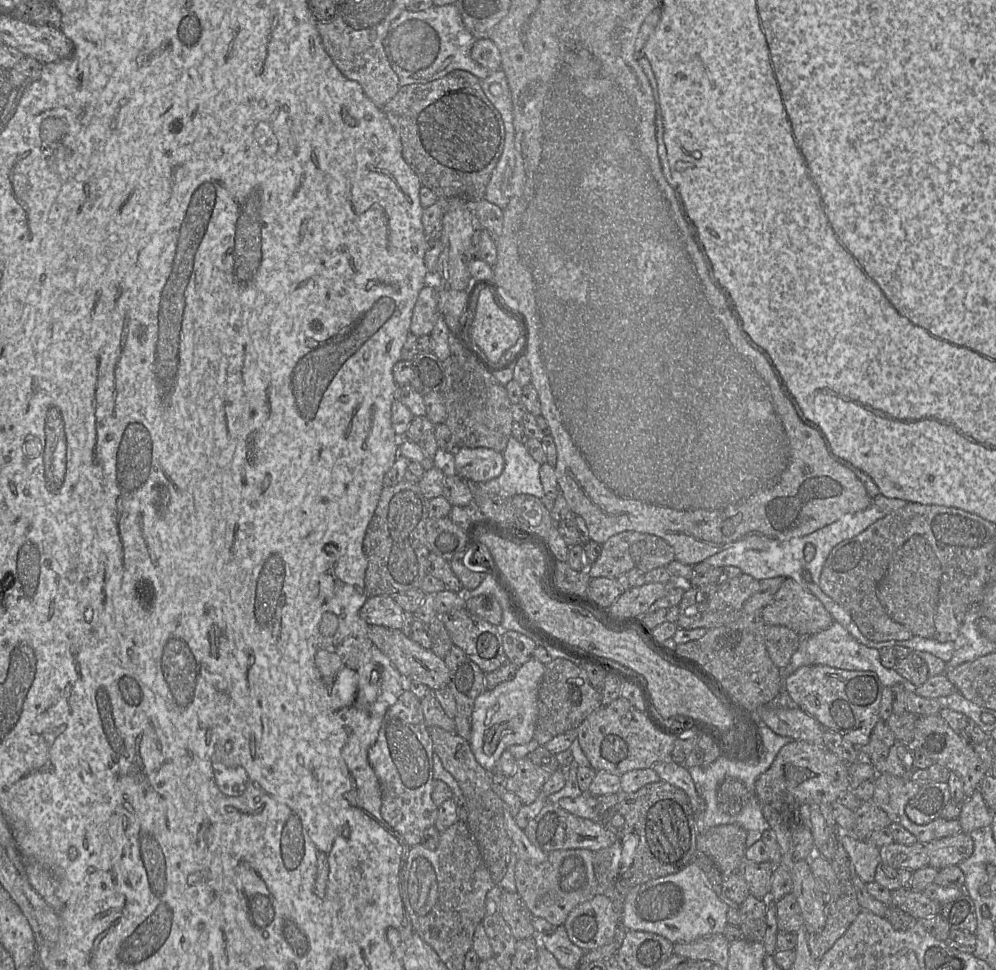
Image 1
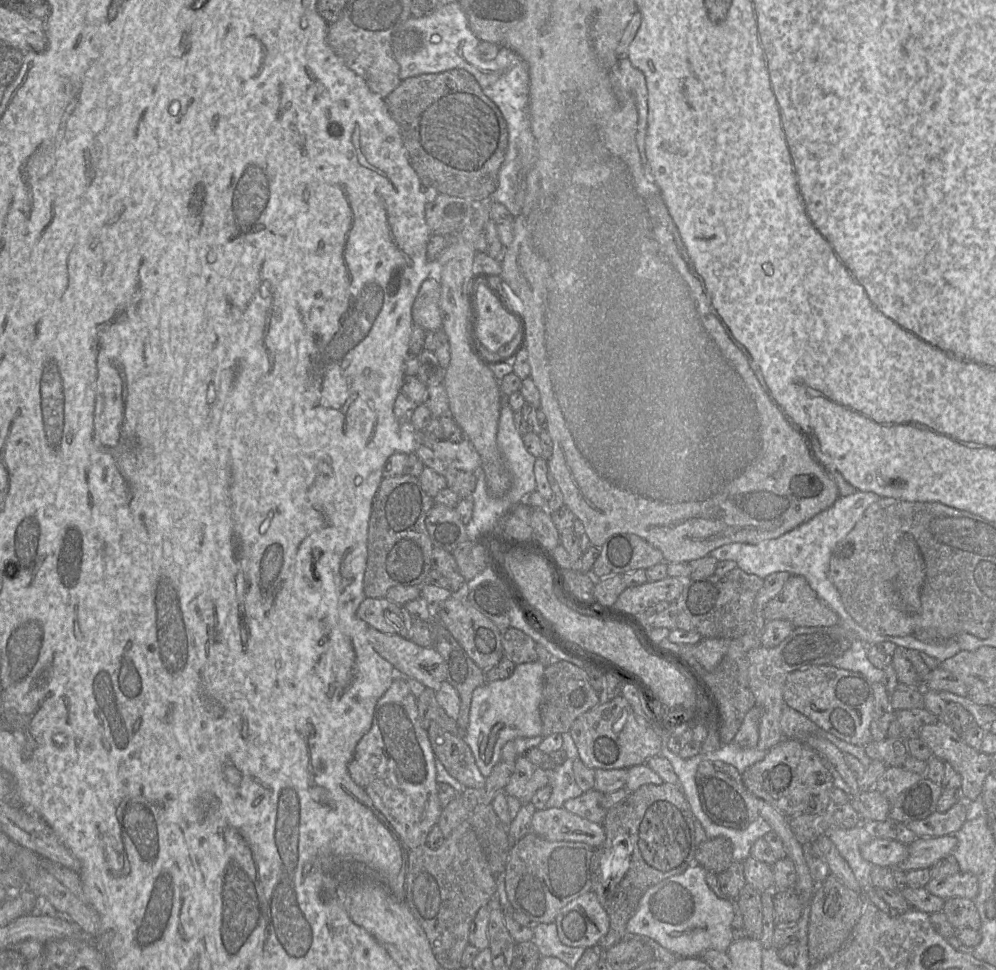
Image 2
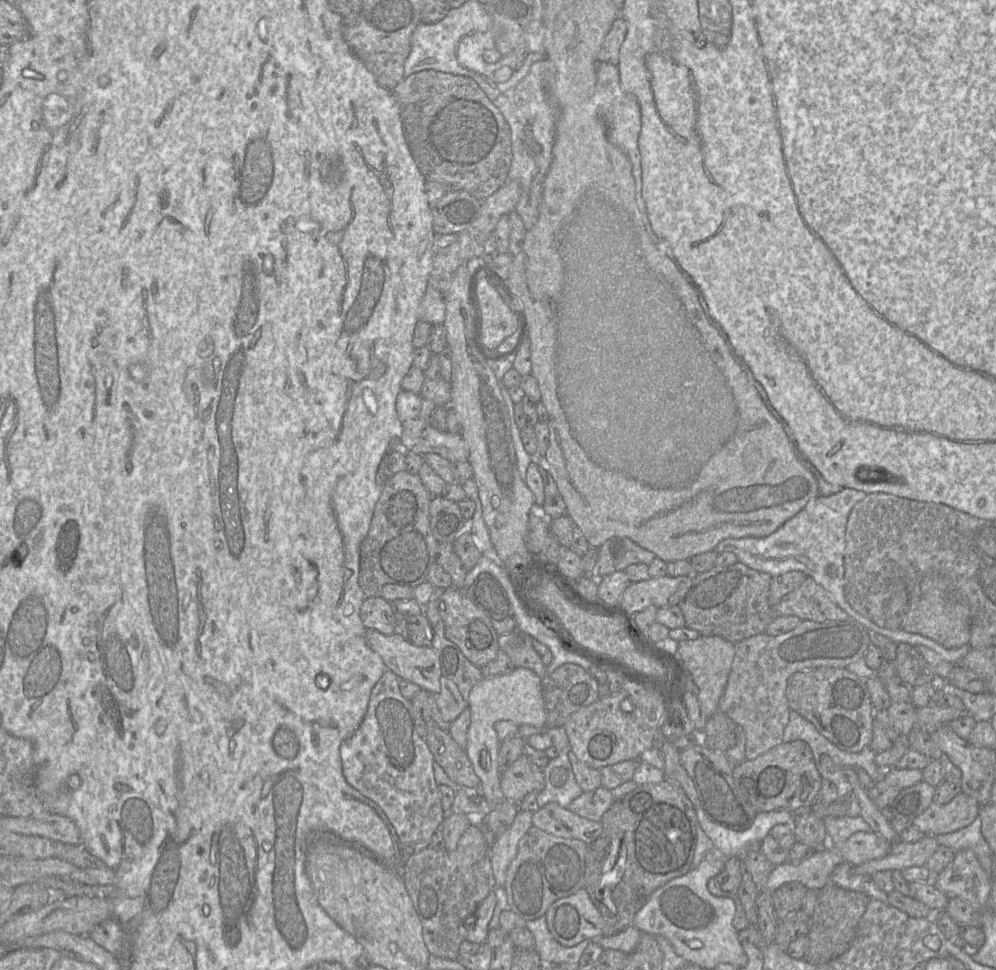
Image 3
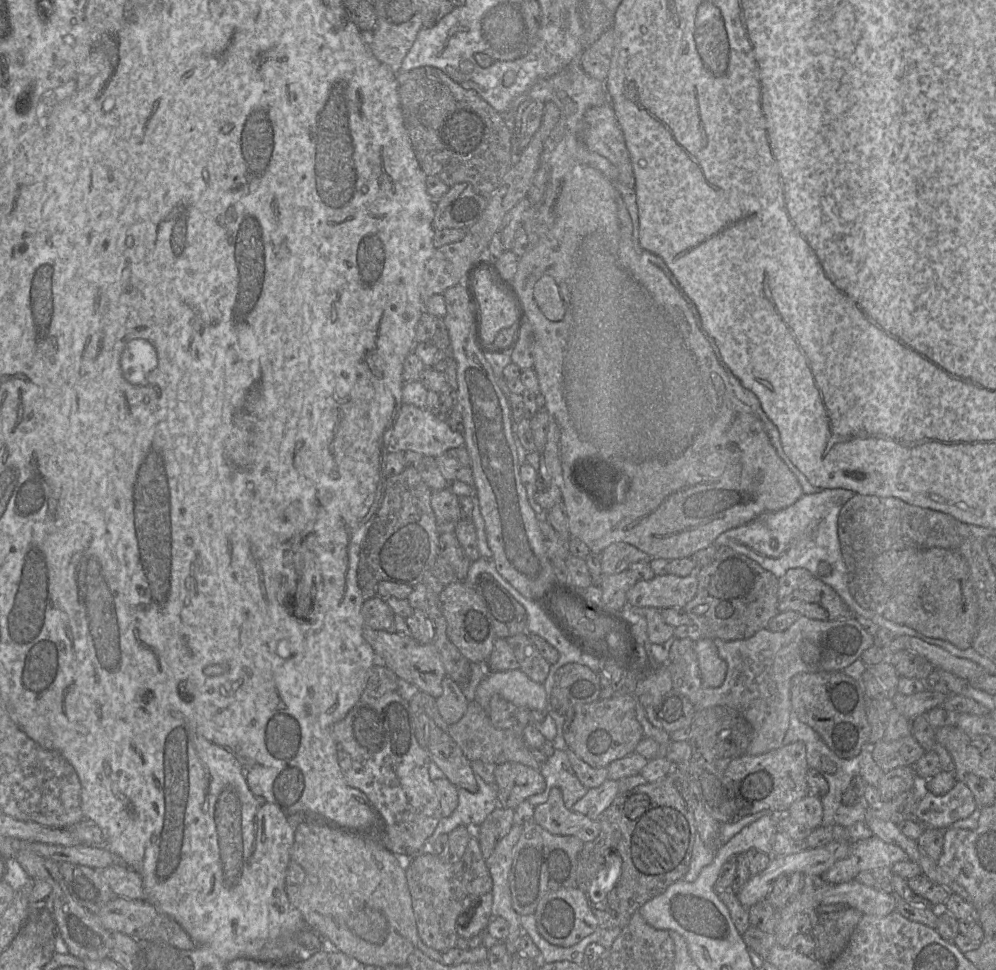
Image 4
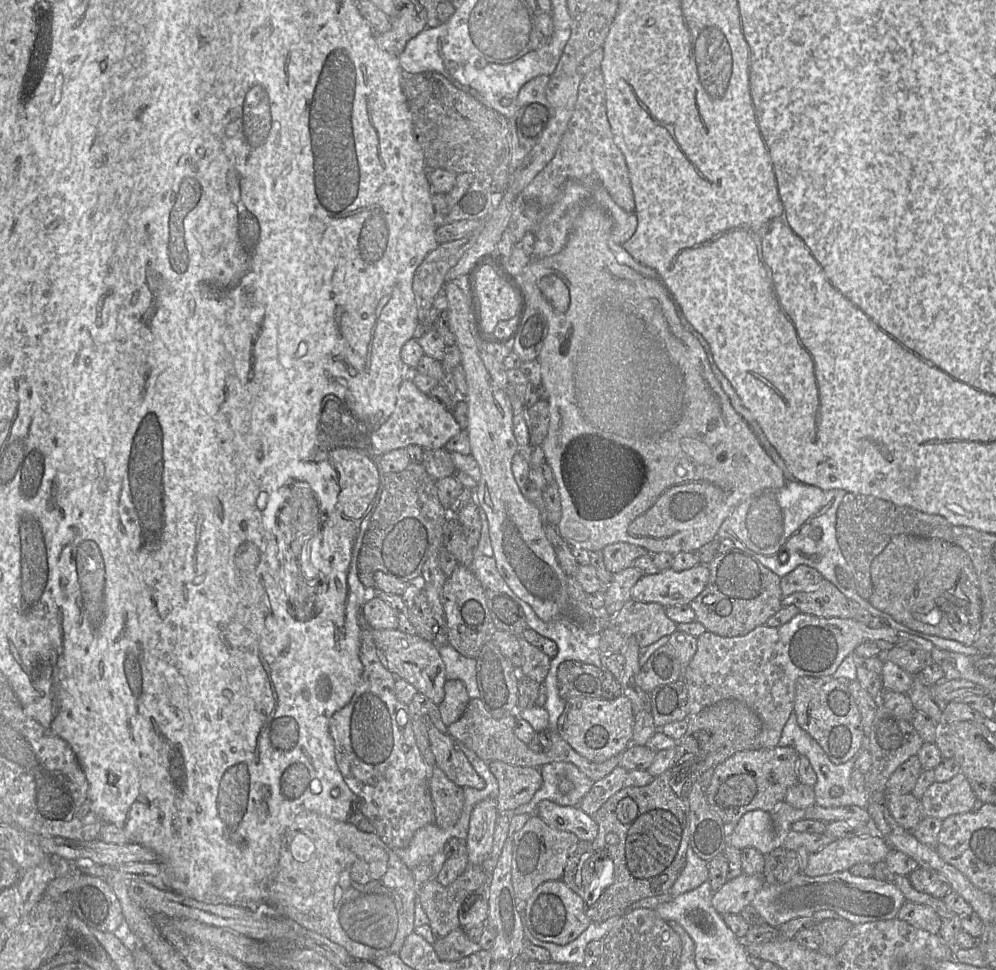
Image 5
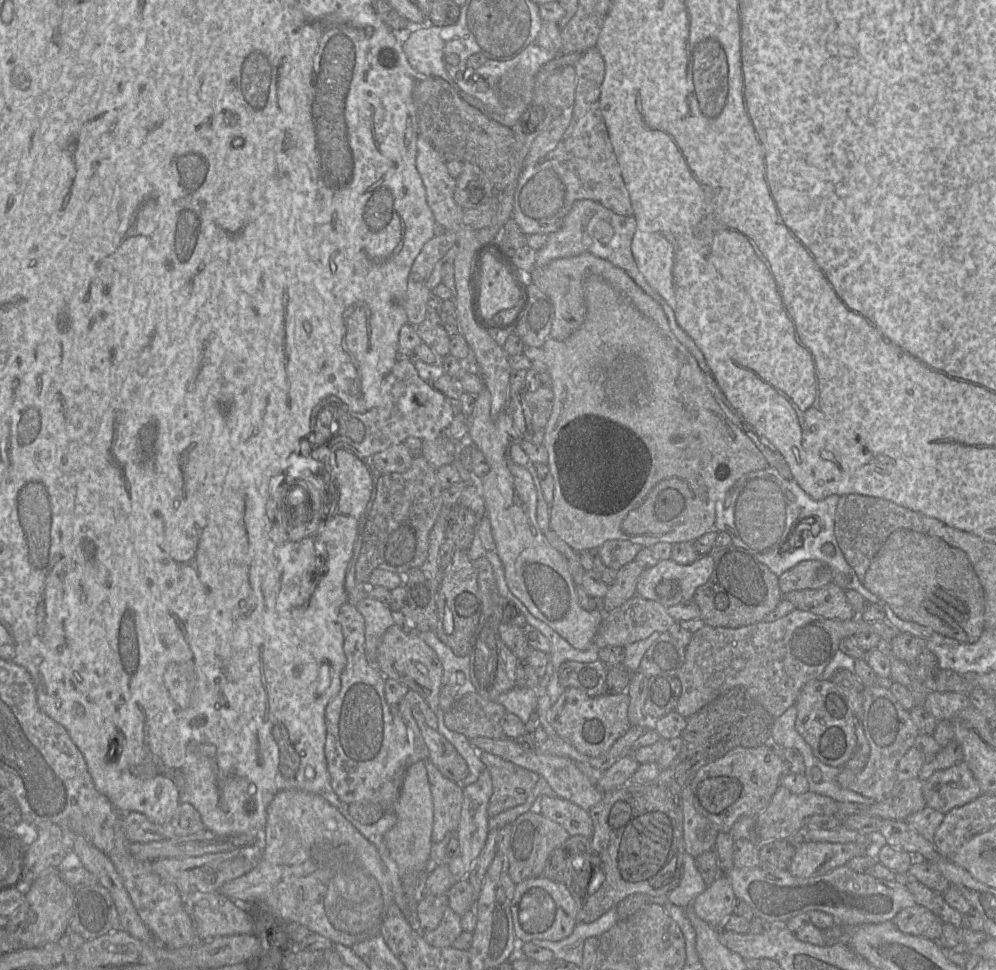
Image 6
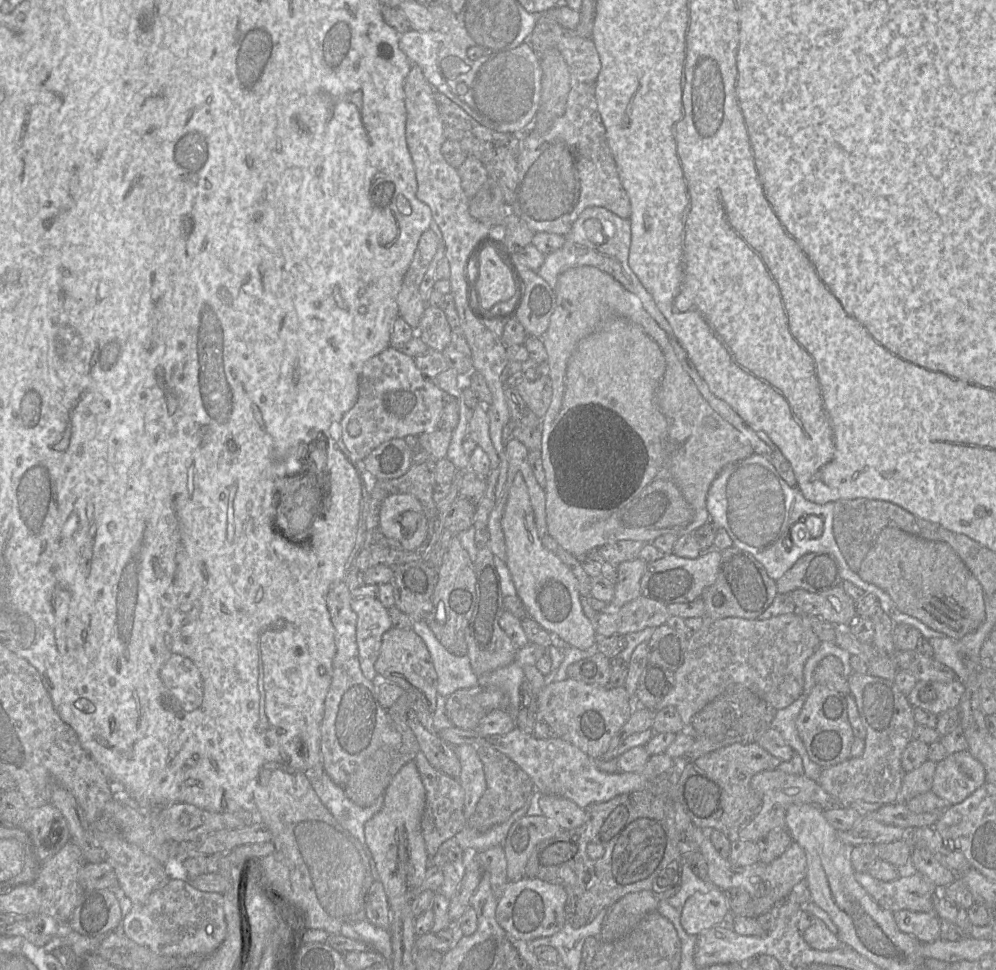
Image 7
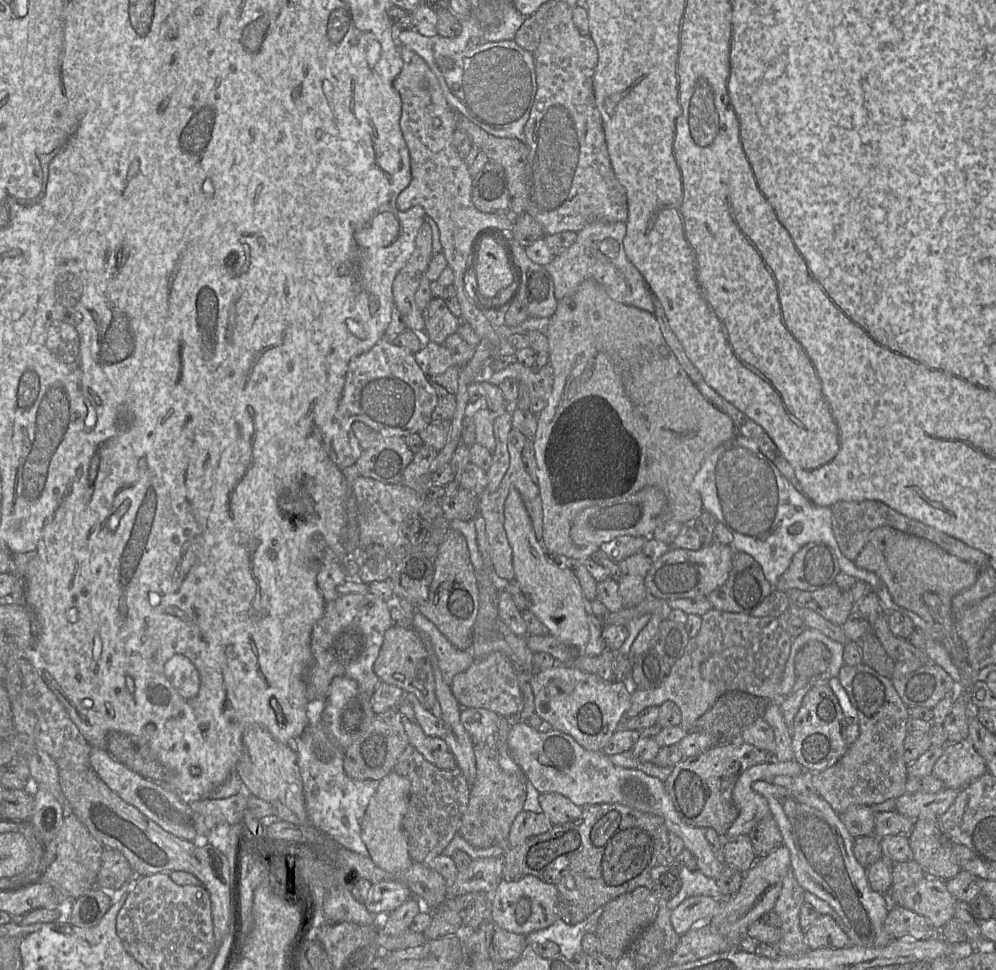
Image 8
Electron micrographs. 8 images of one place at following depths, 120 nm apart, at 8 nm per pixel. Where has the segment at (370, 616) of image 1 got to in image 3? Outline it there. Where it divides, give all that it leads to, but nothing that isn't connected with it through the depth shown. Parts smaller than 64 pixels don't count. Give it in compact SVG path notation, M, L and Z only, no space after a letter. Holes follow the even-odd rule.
M375 596L365 598L360 609L360 616L366 629L392 635L395 634L395 611L392 603L380 596Z

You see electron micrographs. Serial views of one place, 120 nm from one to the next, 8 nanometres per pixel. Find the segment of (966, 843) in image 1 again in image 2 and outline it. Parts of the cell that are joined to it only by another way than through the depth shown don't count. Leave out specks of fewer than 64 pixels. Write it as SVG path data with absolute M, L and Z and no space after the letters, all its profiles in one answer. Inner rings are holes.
M955 835L918 837L908 846L907 858L897 868L907 872L931 868L941 858L952 854L957 847Z

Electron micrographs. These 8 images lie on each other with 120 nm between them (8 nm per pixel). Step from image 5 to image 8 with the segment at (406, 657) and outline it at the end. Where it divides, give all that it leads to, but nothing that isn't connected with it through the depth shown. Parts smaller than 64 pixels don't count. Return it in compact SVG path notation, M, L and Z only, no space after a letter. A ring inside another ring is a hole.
M391 626L385 632L383 644L374 663L374 672L379 677L380 682L413 693L422 706L431 711L436 702L433 670L424 640L412 627Z

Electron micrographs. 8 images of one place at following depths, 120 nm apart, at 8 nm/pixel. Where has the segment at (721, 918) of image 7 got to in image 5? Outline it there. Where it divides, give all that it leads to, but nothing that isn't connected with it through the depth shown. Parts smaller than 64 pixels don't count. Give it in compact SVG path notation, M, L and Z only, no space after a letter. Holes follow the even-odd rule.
M741 874L728 880L712 895L712 905L721 914L740 914L744 907L751 905L757 892L765 884L762 875Z

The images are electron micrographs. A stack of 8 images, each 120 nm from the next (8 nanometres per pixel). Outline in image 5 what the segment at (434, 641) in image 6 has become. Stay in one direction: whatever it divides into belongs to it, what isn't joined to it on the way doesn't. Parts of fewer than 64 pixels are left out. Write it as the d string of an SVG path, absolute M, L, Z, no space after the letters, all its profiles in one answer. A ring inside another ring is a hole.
M450 645L438 646L438 651L445 665L446 680L461 680L470 699L480 698L476 659L461 655Z

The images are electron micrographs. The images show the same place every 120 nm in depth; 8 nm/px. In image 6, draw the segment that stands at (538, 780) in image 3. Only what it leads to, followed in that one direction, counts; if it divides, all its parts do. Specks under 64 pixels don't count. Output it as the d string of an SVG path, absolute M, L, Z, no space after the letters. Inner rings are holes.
M479 751L479 756L491 775L493 785L487 808L489 817L523 804L540 775L490 752Z

